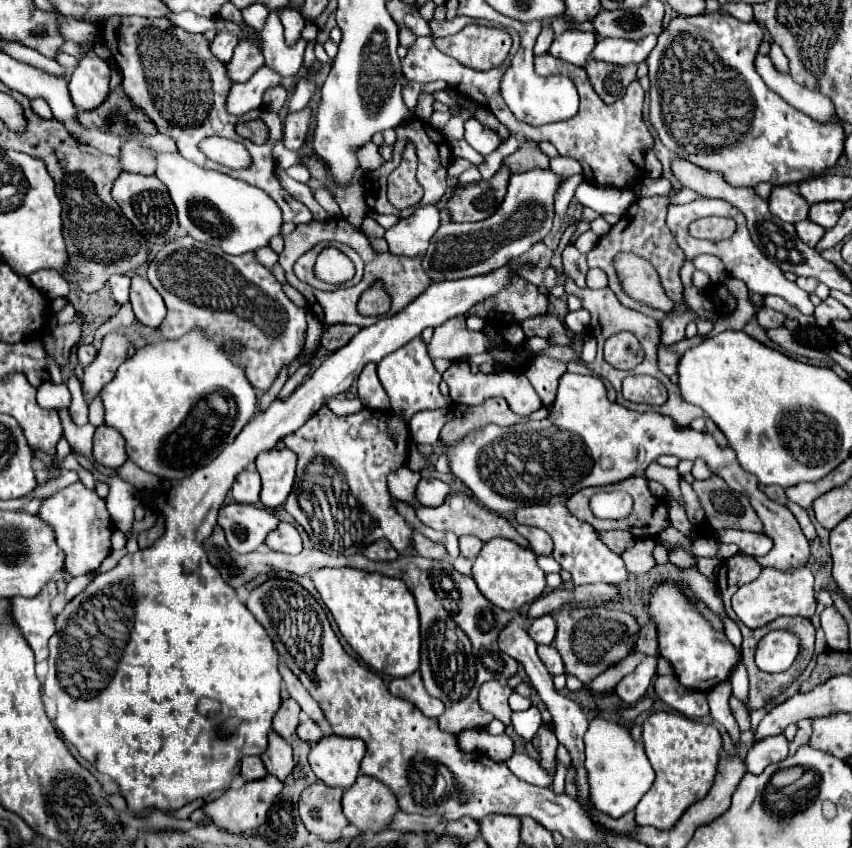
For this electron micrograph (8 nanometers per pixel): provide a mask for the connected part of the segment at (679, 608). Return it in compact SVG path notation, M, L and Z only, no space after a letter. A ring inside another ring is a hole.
M669 582L655 584L651 590L649 614L651 620L657 624L659 654L671 662L677 680L685 688L707 692L729 678L731 668L737 664L735 646L727 640L723 632L713 630L709 622L705 622L705 618L697 614L695 606L685 598L681 588Z

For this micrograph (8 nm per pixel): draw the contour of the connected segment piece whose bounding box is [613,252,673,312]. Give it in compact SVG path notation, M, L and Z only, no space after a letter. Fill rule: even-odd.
M621 252L613 258L613 264L619 282L629 298L663 312L669 312L673 308L673 302L663 292L658 273L647 260L631 252Z

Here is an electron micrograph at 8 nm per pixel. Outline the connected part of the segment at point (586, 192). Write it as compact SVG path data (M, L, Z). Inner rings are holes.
M585 180L577 186L574 197L580 204L592 208L599 215L618 216L625 214L637 199L632 189L599 188L599 186L589 186Z

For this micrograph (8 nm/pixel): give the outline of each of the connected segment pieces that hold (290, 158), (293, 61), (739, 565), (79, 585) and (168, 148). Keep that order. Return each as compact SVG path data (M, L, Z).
M277 140L277 142L275 142L271 154L273 154L277 166L281 166L281 168L289 168L289 166L293 166L293 164L297 162L297 152L287 150L287 148L283 146L283 140Z
M273 10L267 16L265 28L261 32L263 38L263 56L267 68L277 72L279 76L293 76L303 64L303 52L307 42L301 38L295 46L287 46L283 38L283 24L279 20L281 10Z
M735 554L727 558L725 562L721 562L721 570L717 576L717 588L725 602L725 612L733 622L737 620L737 614L733 614L731 596L737 592L739 586L755 580L761 570L763 568L759 566L759 562L753 556L745 556L745 554Z
M97 570L89 572L89 574L83 574L83 576L77 576L77 578L71 578L69 584L67 584L67 590L65 590L67 600L71 600L73 596L77 596L81 590L85 590L85 586L95 578L95 574L97 574Z
M157 134L157 136L151 136L151 138L149 138L149 148L161 150L161 152L175 152L175 150L177 150L177 144L173 142L171 136Z

